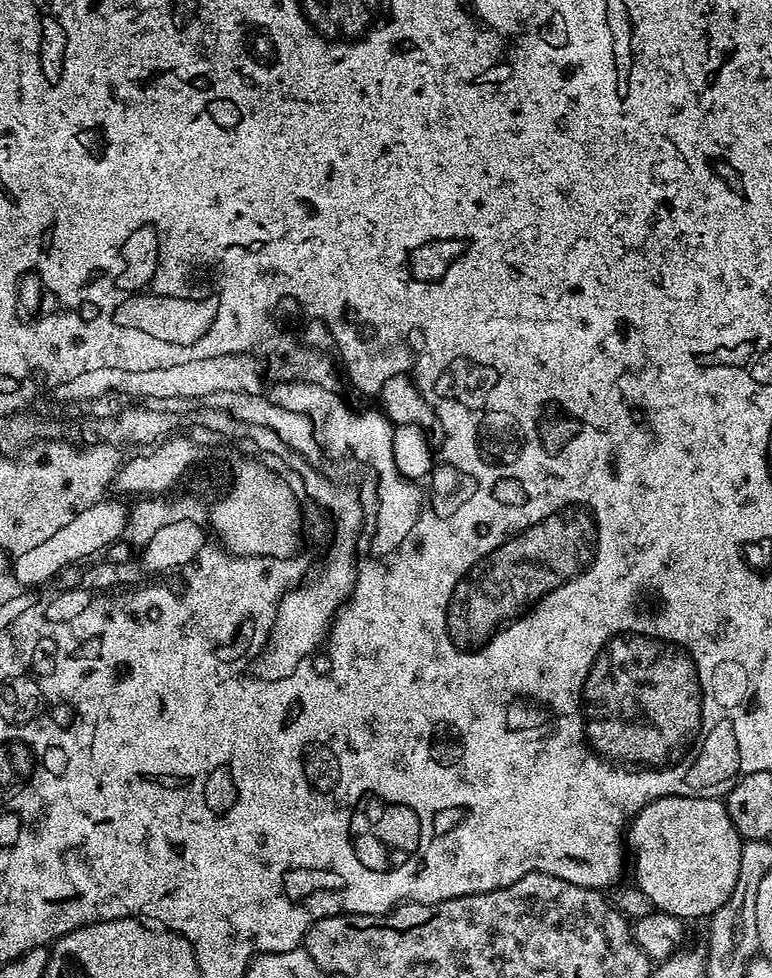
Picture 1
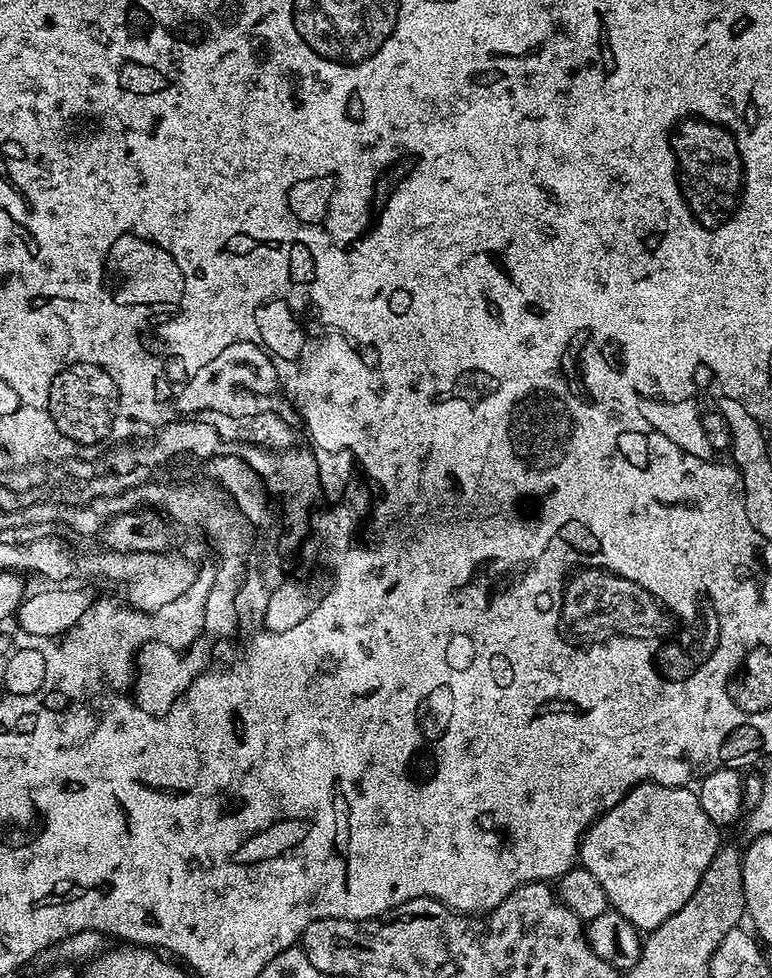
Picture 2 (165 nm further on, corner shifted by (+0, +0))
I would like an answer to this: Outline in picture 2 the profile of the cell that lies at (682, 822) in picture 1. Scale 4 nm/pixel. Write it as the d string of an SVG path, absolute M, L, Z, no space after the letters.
M645 782L631 788L611 810L603 812L589 826L580 842L578 860L586 870L590 870L590 874L594 874L594 878L598 878L598 886L606 890L611 911L622 914L622 918L647 934L662 926L670 914L678 914L678 910L690 902L690 894L698 890L698 882L710 866L710 858L714 858L720 849L720 836L721 829L706 818L700 797L691 787L671 788Z

